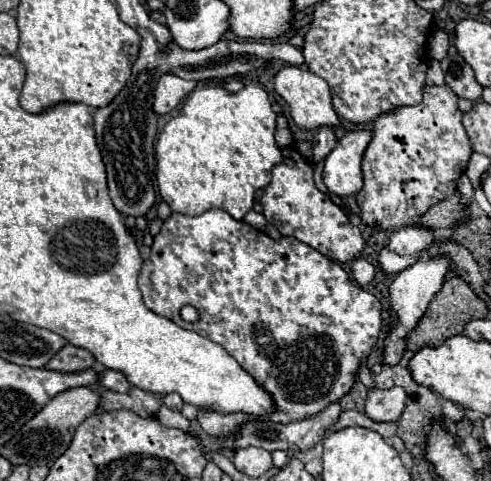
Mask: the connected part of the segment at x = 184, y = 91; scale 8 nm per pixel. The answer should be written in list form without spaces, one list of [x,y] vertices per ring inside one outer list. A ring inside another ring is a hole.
[[[164,74],[158,80],[156,98],[154,98],[154,112],[156,114],[172,112],[194,88],[196,88],[196,82],[182,80],[176,74]]]

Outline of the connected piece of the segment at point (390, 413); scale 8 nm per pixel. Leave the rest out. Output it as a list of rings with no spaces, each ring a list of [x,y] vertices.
[[[362,362],[358,370],[358,378],[364,386],[368,386],[368,398],[366,398],[366,416],[370,416],[376,422],[394,422],[402,416],[402,410],[406,406],[406,392],[400,386],[392,386],[390,390],[380,390],[370,370],[366,368],[366,362]]]

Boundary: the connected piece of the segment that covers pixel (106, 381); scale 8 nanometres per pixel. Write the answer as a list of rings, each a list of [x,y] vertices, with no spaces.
[[[102,370],[100,372],[100,384],[106,386],[108,390],[114,390],[114,392],[128,392],[128,388],[132,386],[128,382],[128,378],[118,370]]]

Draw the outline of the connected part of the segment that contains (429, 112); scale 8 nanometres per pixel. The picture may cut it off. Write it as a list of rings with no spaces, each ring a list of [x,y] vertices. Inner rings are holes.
[[[426,86],[424,100],[418,106],[402,106],[382,114],[372,128],[372,140],[362,158],[364,188],[356,194],[360,218],[364,224],[378,230],[398,230],[418,224],[420,218],[440,200],[456,192],[456,182],[464,174],[472,154],[472,142],[462,126],[462,112],[458,110],[458,96],[444,86]]]

